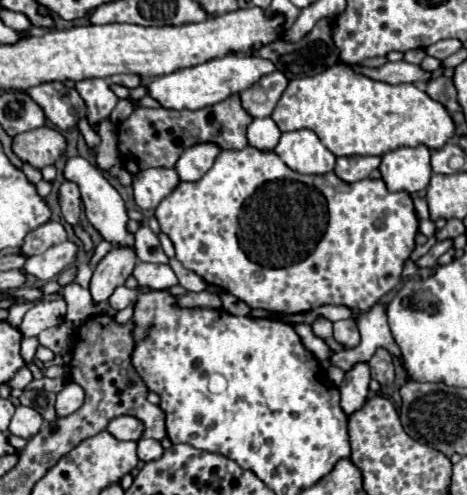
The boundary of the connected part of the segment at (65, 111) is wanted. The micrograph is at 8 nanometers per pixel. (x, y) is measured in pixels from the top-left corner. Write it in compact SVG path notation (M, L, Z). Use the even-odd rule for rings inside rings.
M60 82L40 84L36 88L28 88L26 94L42 108L44 116L54 122L60 130L76 128L78 118L86 116L86 106L80 94Z

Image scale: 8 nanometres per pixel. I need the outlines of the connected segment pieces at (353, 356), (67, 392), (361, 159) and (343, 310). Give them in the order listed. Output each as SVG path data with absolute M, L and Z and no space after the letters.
M376 302L368 312L362 312L358 316L358 326L360 326L362 342L347 352L335 352L330 358L332 365L338 366L342 372L348 372L356 364L368 362L378 348L386 348L402 364L400 348L396 346L392 332L388 328L388 322L386 322L386 306L384 304Z
M68 382L62 392L56 396L56 414L58 416L68 416L76 412L84 404L84 390L76 386L74 382Z
M344 156L344 158L336 158L334 174L340 180L352 184L368 178L370 172L378 168L378 164L380 164L378 156Z
M320 306L320 308L312 310L312 312L308 312L308 322L312 322L318 316L324 316L328 320L336 322L340 318L350 318L352 316L352 308L348 308L348 306Z

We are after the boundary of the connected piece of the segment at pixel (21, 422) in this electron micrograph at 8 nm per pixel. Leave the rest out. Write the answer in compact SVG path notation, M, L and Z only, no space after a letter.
M18 406L12 420L10 420L10 432L28 440L38 434L42 422L44 422L44 418L36 410L26 408L26 406Z

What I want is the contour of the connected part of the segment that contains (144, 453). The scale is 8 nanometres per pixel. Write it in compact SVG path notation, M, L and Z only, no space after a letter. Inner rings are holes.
M142 438L140 442L138 442L138 458L142 460L142 462L150 462L150 460L158 460L160 456L162 456L162 446L160 446L160 442L158 440L146 440L146 438Z

